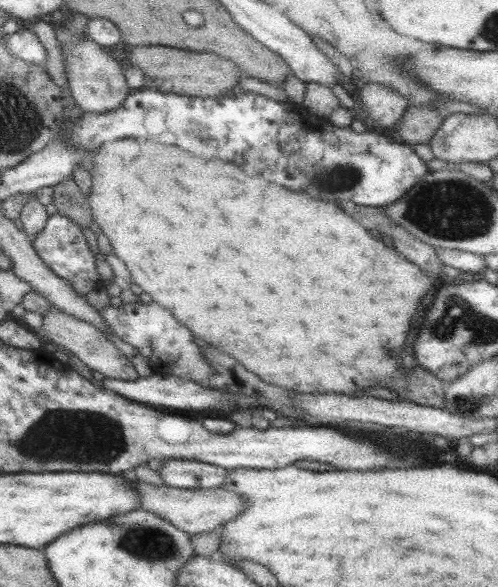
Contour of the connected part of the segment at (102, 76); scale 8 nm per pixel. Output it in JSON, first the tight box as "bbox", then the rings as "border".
{"bbox":[57,27,132,114],"border":[[[69,27],[57,30],[60,45],[65,47],[64,63],[69,75],[69,88],[76,103],[87,112],[103,114],[123,106],[130,95],[132,88],[125,78],[126,64],[115,59],[109,52],[103,50],[103,46],[97,44],[90,35],[74,35]]]}

